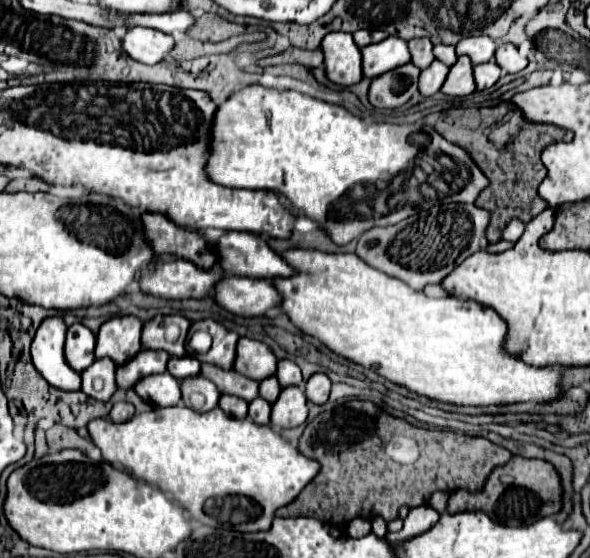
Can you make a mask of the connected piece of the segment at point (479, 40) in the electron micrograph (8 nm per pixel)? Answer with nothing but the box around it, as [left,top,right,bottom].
[455,36,497,64]

